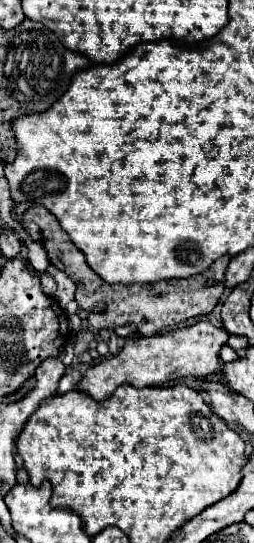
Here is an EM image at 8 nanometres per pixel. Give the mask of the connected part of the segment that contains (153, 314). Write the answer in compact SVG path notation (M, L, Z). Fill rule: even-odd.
M30 206L24 212L22 220L38 224L38 228L42 232L42 244L48 252L50 264L56 266L68 278L74 280L76 302L78 302L80 308L84 308L88 312L88 324L96 330L104 330L104 328L112 330L112 328L118 328L118 326L134 324L136 334L154 336L154 334L160 334L166 328L172 328L172 326L188 320L188 318L210 314L212 308L216 306L216 302L220 300L222 292L224 292L222 280L224 280L226 266L230 262L230 256L218 258L206 272L202 272L198 276L192 276L192 278L184 278L184 280L162 280L162 282L154 282L154 284L106 284L92 268L88 268L88 264L84 260L84 254L72 244L72 240L62 230L58 220L46 208ZM210 280L214 282L212 286L208 286ZM98 302L104 304L102 312L92 310Z

